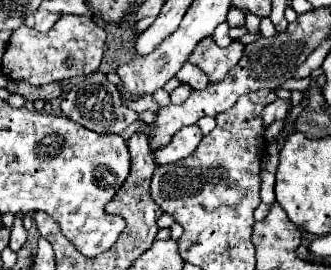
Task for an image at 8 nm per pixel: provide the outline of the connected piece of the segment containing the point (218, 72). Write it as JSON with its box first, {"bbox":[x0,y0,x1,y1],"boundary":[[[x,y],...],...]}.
{"bbox":[187,37,245,83],"boundary":[[[205,37],[203,41],[199,41],[199,45],[193,49],[187,61],[197,65],[209,77],[209,83],[217,83],[223,81],[229,69],[233,69],[239,63],[243,51],[245,45],[241,41],[233,39],[229,47],[219,47],[213,37]]]}

